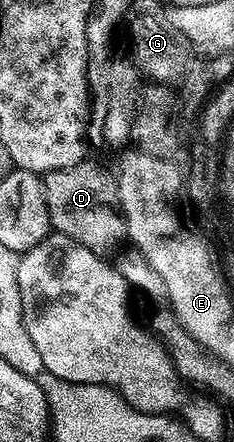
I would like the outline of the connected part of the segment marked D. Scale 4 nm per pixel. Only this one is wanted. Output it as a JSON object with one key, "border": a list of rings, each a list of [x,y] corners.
{"border":[[[91,160],[77,162],[74,166],[69,166],[63,170],[54,170],[42,178],[44,192],[48,200],[48,216],[51,227],[57,233],[63,234],[77,244],[88,248],[88,252],[109,255],[109,250],[117,248],[127,237],[126,221],[123,218],[122,206],[118,200],[118,179],[113,173],[111,175],[102,166],[97,166]]]}

